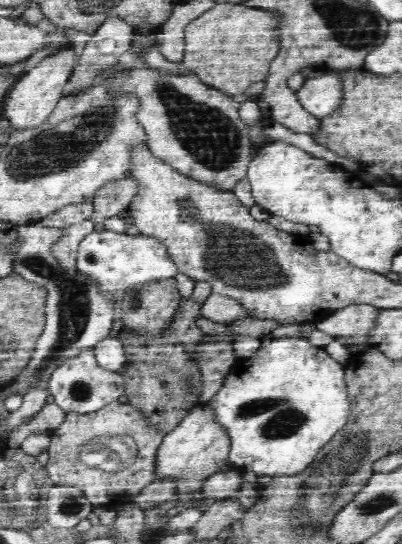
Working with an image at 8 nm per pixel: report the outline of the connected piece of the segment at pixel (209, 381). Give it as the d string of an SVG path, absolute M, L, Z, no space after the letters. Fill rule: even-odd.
M235 333L232 335L224 335L224 338L220 338L219 335L210 335L209 342L202 343L200 349L200 368L201 375L204 376L204 389L201 390L200 403L205 403L206 401L212 400L212 397L218 393L218 389L222 387L222 383L225 382L225 377L234 369L237 357L234 354L233 342L235 341Z

